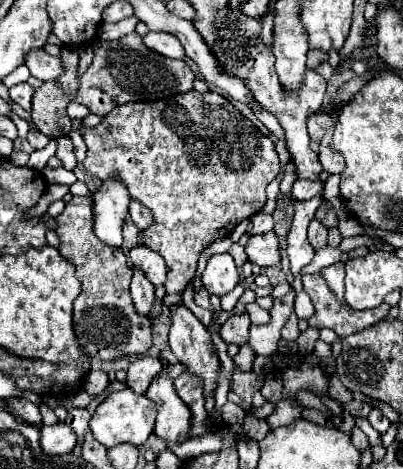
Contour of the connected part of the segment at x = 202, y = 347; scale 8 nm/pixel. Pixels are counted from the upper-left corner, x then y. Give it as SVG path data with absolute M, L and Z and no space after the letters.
M171 305L171 329L169 329L169 345L177 359L187 365L187 371L203 379L203 393L205 397L215 393L217 389L217 371L219 371L219 357L215 345L211 341L211 333L207 327L185 307L185 305Z

